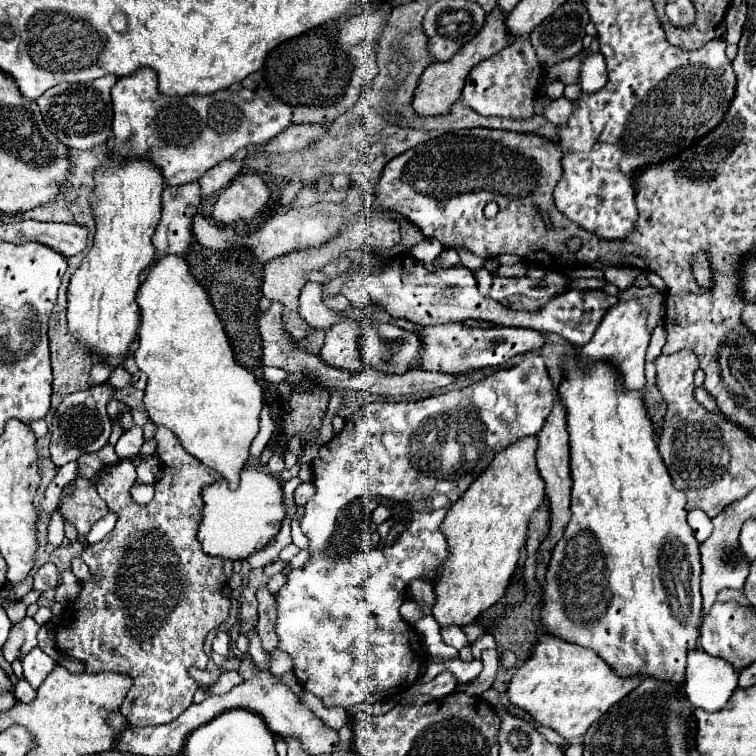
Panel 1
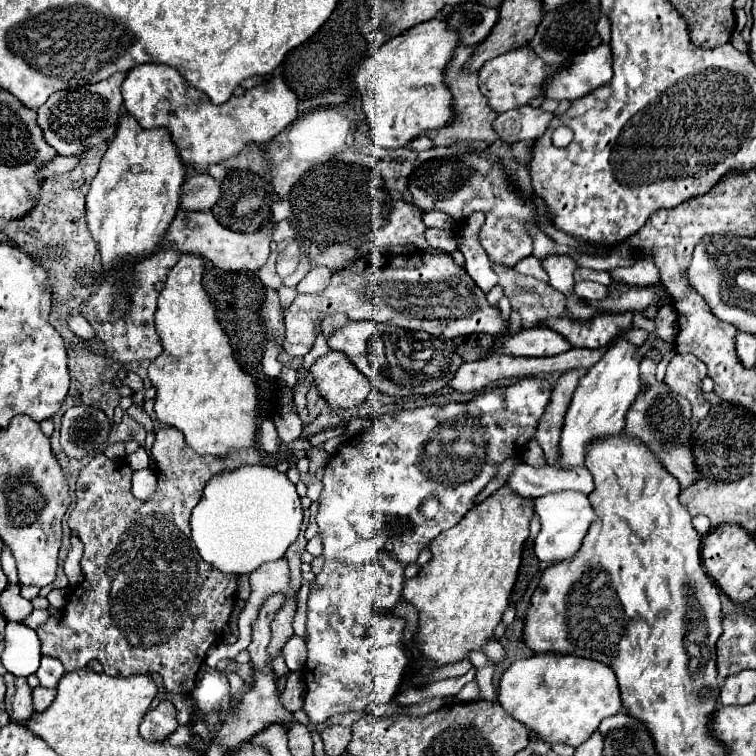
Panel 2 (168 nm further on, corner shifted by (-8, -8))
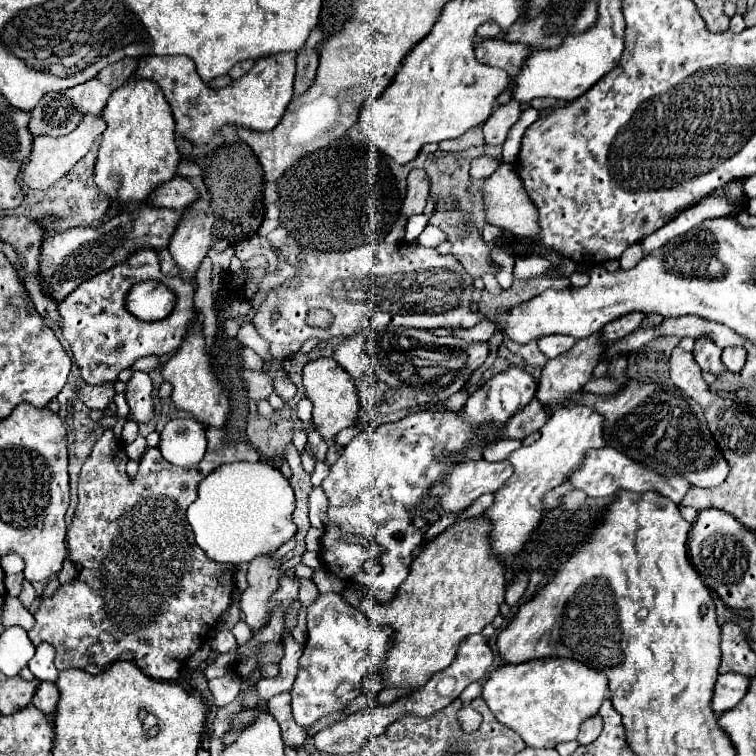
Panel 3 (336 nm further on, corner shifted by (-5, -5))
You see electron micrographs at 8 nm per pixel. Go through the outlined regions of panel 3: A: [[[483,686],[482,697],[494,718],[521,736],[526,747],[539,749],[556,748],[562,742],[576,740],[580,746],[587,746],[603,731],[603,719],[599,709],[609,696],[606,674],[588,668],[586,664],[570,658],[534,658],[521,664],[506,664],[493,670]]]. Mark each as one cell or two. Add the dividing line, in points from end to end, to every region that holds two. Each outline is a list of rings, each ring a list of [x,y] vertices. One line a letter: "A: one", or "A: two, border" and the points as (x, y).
A: two, border (598, 715), (589, 717), (579, 727), (576, 739)

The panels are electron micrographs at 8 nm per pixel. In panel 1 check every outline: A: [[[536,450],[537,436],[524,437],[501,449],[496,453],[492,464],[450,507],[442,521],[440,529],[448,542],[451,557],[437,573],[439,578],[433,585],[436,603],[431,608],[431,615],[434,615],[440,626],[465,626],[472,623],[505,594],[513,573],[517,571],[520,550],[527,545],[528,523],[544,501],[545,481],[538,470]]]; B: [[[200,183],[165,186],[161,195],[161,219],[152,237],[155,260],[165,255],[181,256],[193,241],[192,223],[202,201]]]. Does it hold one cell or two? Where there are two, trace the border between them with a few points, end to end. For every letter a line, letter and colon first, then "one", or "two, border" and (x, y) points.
A: one
B: one

